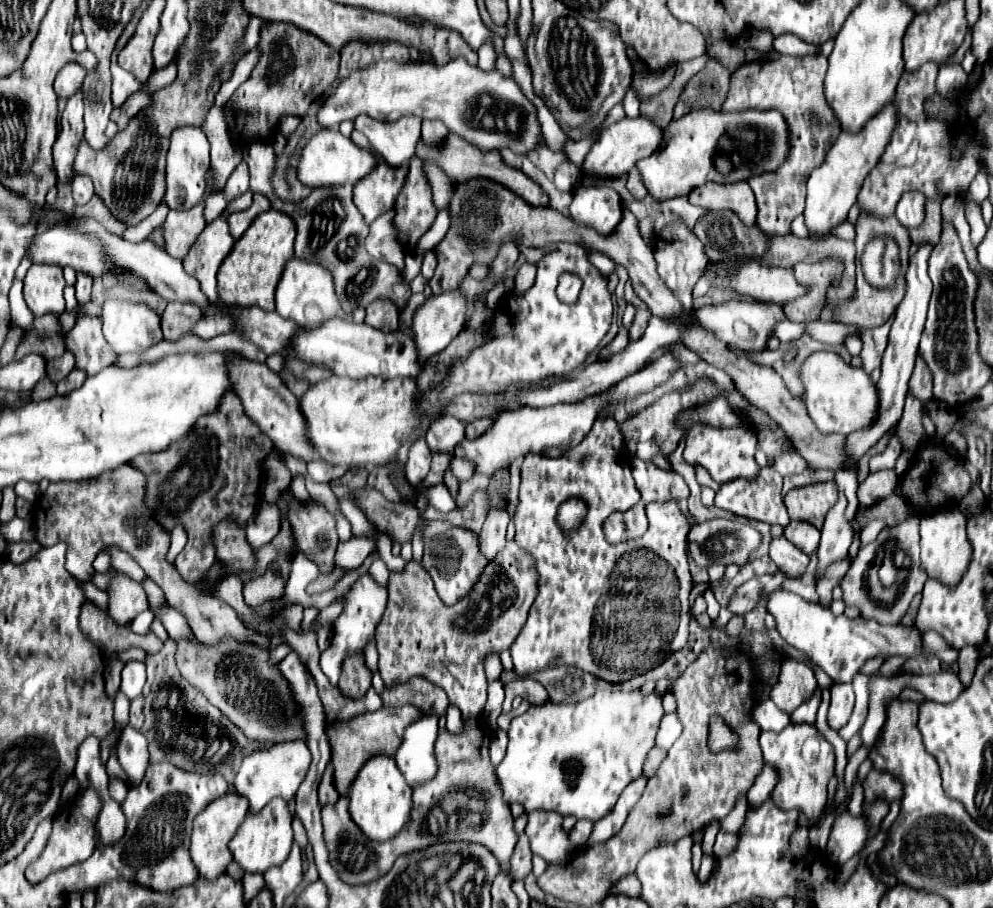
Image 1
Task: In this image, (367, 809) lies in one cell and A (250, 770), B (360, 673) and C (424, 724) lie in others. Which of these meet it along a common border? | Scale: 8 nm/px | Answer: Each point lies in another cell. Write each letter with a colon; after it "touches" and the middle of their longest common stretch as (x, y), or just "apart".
A: apart
B: apart
C: touches (402, 773)

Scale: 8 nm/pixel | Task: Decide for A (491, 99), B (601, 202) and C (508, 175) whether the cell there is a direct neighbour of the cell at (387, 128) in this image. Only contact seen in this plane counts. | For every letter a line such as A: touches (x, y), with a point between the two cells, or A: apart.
A: touches (386, 118)
B: apart
C: touches (416, 146)

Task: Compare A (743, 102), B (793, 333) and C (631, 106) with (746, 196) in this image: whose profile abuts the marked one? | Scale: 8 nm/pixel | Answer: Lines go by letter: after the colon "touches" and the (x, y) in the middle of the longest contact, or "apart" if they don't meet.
A: touches (755, 200)
B: apart
C: apart

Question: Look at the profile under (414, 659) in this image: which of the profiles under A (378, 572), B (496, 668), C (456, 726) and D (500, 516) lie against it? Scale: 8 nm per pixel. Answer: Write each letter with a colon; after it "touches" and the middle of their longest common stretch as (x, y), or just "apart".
A: touches (387, 579)
B: touches (484, 666)
C: touches (458, 709)
D: touches (497, 552)

